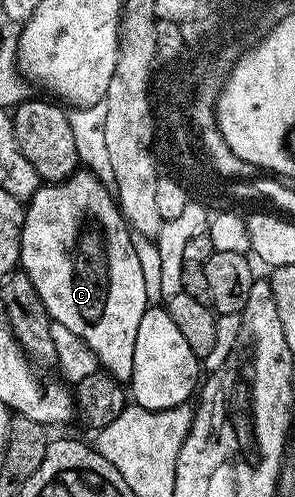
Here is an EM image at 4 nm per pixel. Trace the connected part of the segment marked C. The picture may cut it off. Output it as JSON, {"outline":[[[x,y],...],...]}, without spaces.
{"outline":[[[77,169],[60,183],[38,188],[26,203],[20,267],[34,281],[52,321],[78,333],[108,374],[131,380],[138,325],[150,306],[149,280],[136,260],[129,221],[110,187],[89,170]]]}

